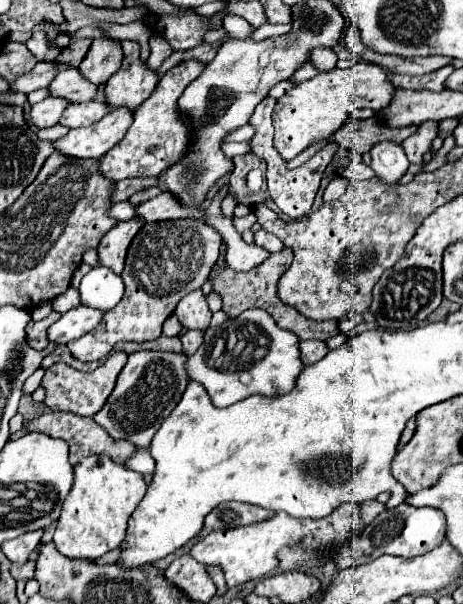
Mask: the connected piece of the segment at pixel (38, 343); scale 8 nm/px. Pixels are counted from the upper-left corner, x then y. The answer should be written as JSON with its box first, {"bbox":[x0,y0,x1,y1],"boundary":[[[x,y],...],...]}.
{"bbox":[27,311,61,351],"boundary":[[[53,311],[47,319],[43,319],[43,321],[39,321],[39,323],[31,321],[31,323],[27,325],[27,343],[29,343],[29,347],[35,347],[35,351],[43,351],[43,349],[47,347],[47,329],[49,329],[59,317],[61,317],[61,313]]]}

